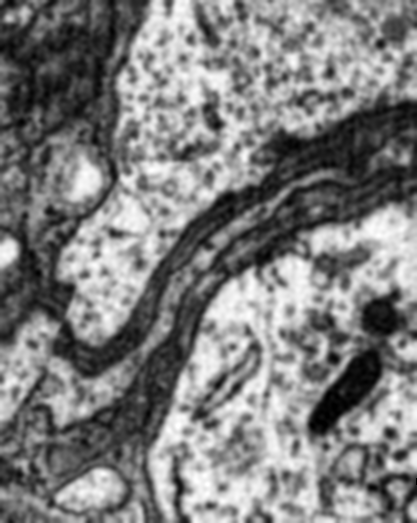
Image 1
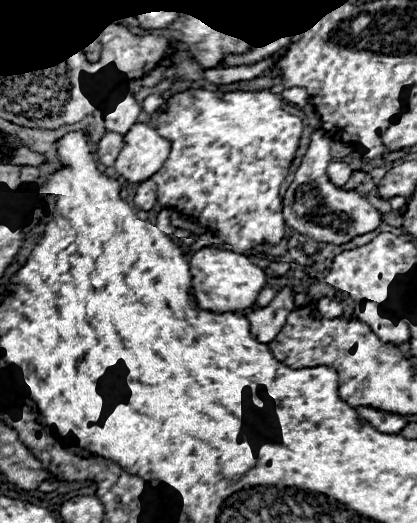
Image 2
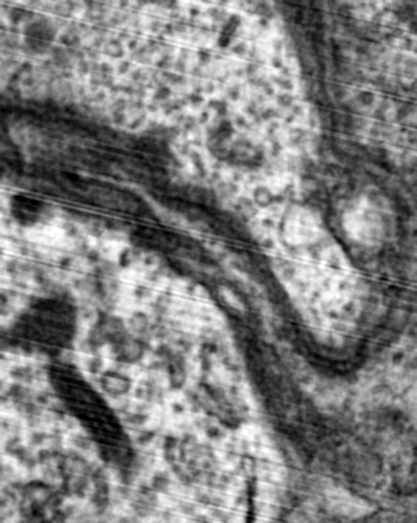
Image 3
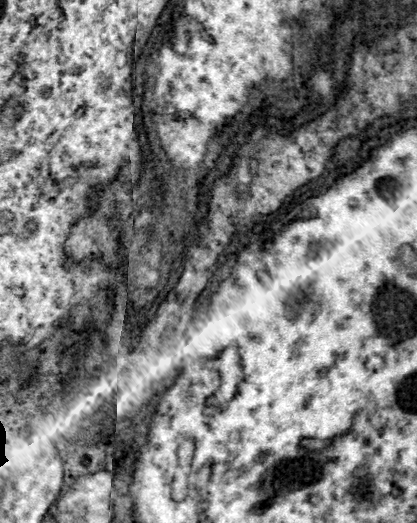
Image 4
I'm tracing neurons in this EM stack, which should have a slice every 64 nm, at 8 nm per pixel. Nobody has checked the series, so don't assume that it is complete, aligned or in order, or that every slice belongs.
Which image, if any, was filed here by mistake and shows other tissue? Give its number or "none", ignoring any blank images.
2

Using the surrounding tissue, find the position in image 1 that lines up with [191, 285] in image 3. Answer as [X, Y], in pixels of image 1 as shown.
[239, 275]

